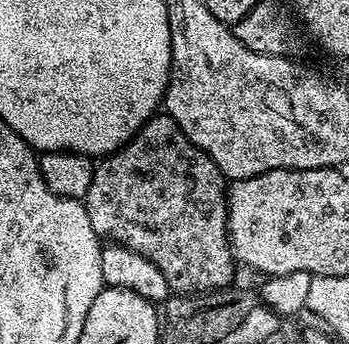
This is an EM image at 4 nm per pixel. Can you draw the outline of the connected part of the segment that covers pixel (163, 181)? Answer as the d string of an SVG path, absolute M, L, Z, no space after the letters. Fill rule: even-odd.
M166 112L154 114L131 142L95 165L82 203L96 234L146 256L162 272L173 293L208 294L225 289L231 282L235 265L228 240L225 179L212 158L197 148Z

